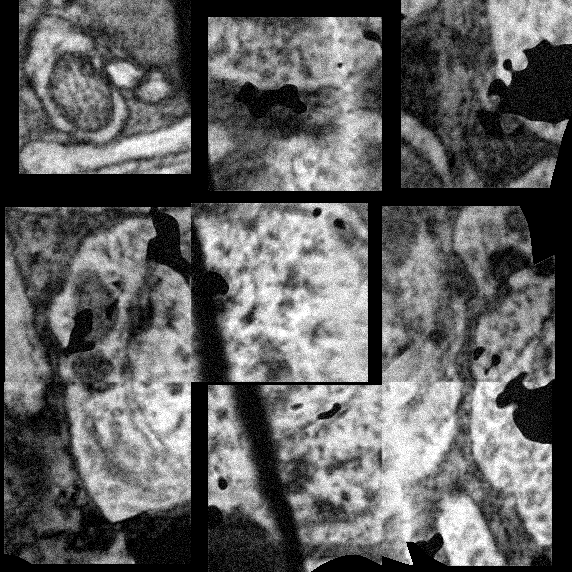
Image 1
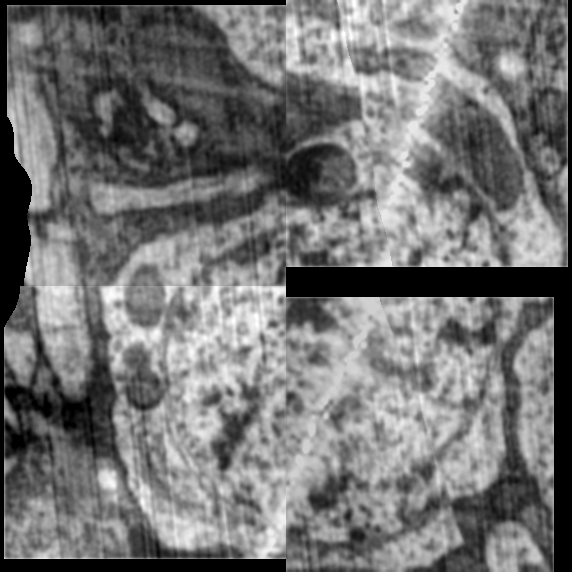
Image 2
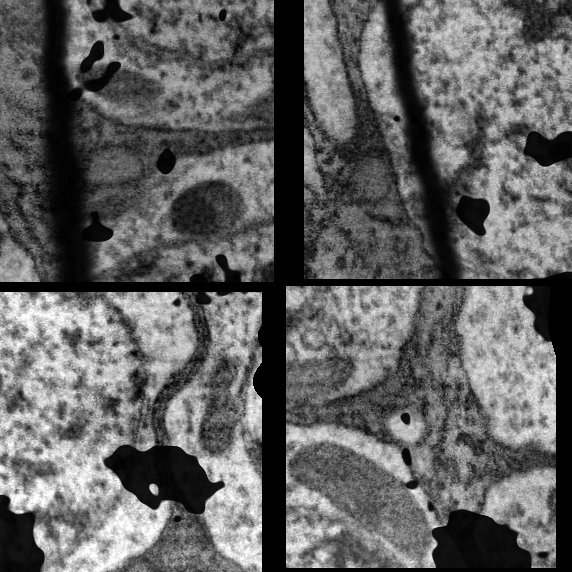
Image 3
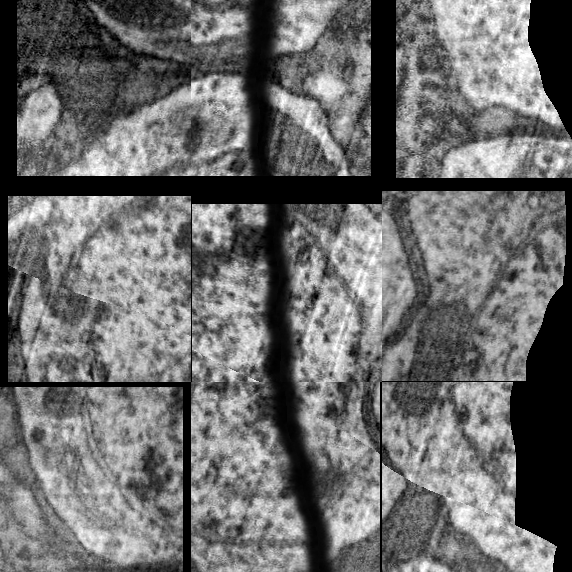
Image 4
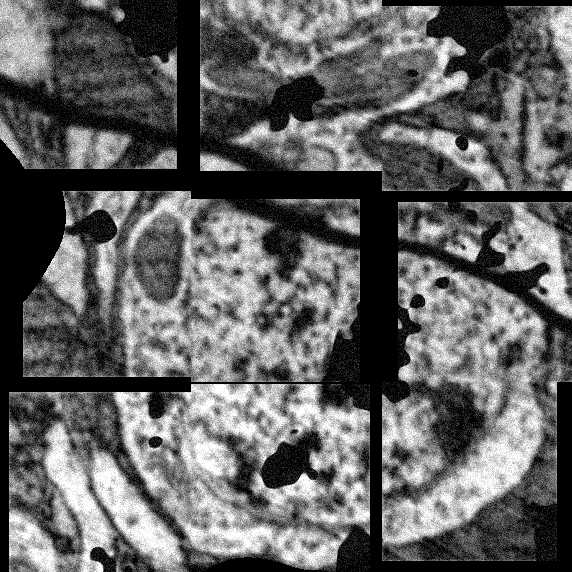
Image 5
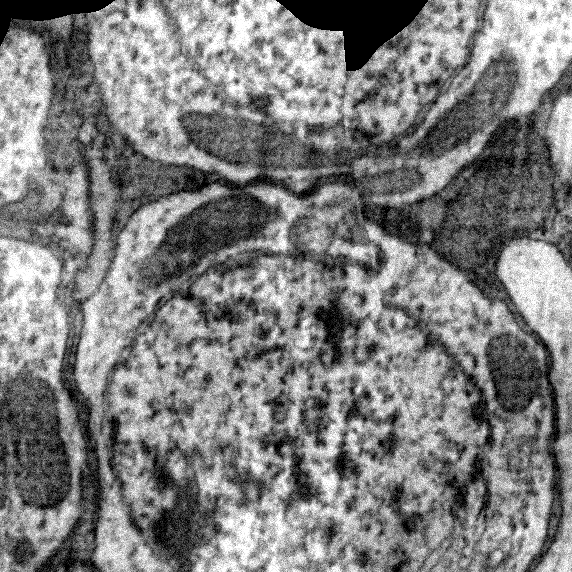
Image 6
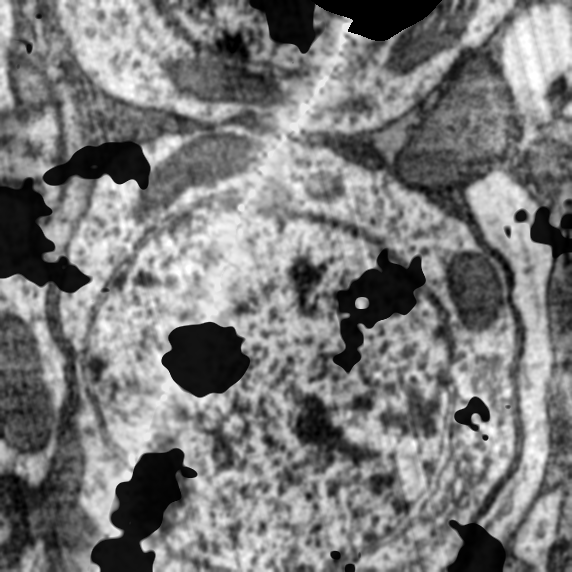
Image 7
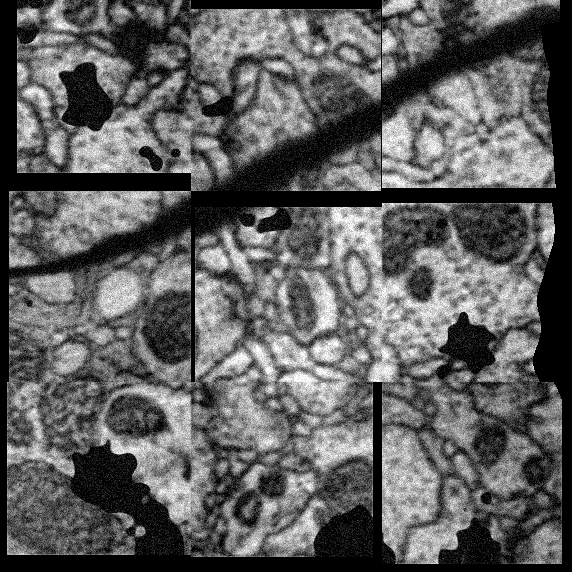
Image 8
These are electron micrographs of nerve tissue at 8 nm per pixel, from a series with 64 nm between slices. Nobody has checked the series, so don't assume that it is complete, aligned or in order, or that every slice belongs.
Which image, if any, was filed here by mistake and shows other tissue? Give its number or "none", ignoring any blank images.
8

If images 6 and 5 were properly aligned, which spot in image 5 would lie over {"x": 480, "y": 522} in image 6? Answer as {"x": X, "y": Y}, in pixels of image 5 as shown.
{"x": 184, "y": 421}

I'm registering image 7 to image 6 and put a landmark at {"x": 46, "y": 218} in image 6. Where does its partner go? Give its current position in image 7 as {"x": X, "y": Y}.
{"x": 22, "y": 163}

